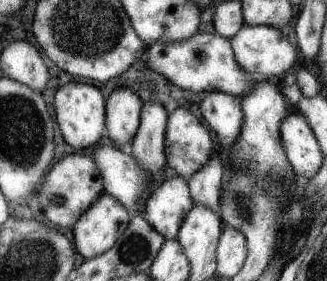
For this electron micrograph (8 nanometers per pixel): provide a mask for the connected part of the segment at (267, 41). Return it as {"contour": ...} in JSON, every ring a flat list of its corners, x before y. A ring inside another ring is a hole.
{"contour":[[247,25,243,27,238,34,236,34,231,41,231,51,236,58,236,61,239,63,239,66,250,73,259,73,264,75,267,79,270,76,272,77,282,77,286,73,290,72,291,67,295,62,301,59,301,55,298,52,298,48,294,48,288,40,285,31,271,28,268,26,255,26]]}

